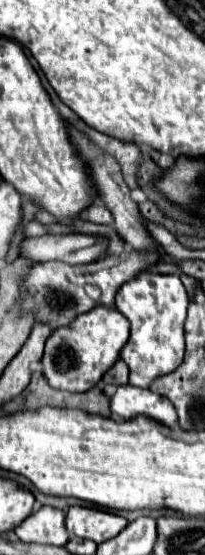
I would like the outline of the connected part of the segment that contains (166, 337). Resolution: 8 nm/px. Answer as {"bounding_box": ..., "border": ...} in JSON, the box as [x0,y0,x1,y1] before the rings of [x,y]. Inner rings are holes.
{"bounding_box":[117,272,189,388],"border":[[[141,272],[129,282],[125,282],[117,296],[117,310],[129,320],[131,336],[121,358],[129,366],[129,384],[139,388],[149,388],[155,378],[173,372],[183,362],[185,352],[185,330],[183,322],[187,318],[189,294],[177,274],[151,274]]]}

